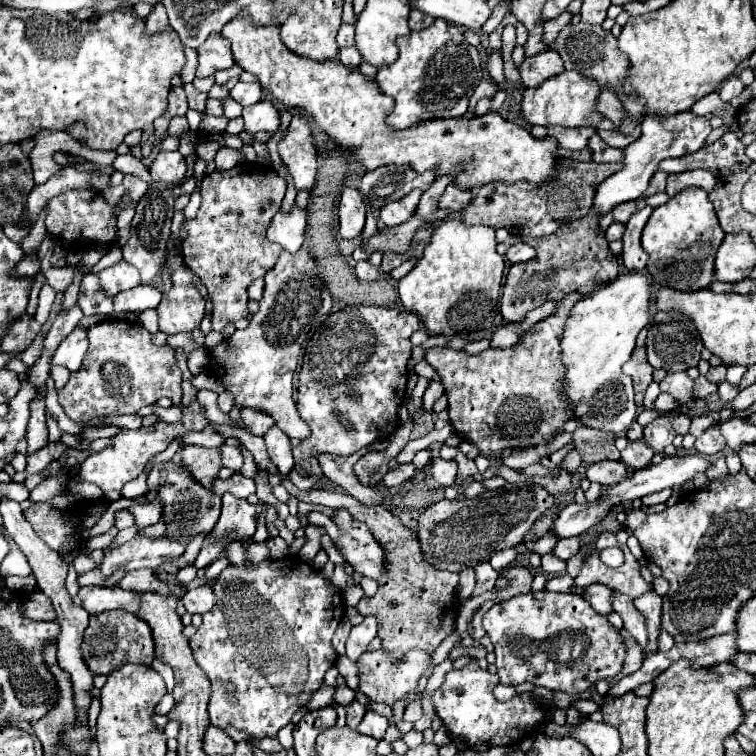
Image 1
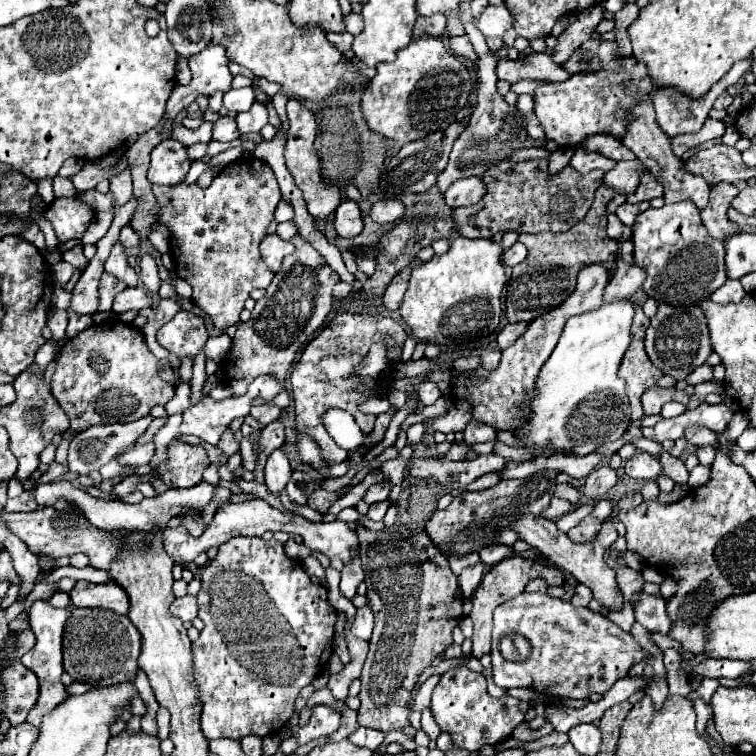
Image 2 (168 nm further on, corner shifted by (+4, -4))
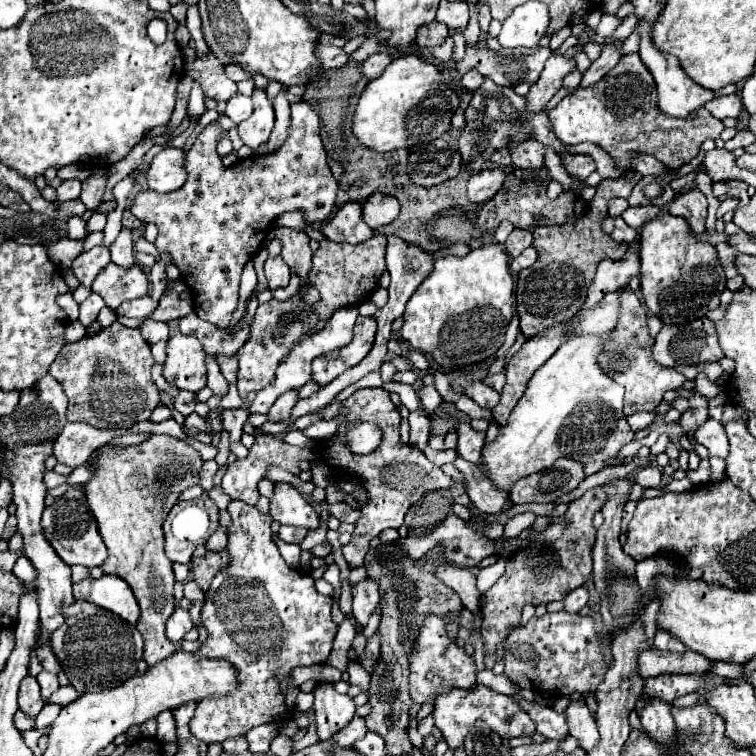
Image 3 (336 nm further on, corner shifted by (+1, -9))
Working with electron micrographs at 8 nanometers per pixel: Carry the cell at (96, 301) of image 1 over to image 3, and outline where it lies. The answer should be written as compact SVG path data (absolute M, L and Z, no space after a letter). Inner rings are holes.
M108 264L92 282L92 292L100 294L112 310L132 298L142 298L148 292L148 278L140 266L124 270L116 264Z

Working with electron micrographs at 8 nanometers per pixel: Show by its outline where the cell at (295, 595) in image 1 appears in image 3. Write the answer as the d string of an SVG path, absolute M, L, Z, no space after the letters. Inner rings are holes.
M232 500L228 504L228 512L232 516L232 526L228 532L230 562L214 576L210 590L206 592L202 606L202 626L208 632L208 640L196 654L202 658L230 662L236 668L238 686L230 694L212 694L210 698L204 698L196 704L194 718L190 720L190 730L198 740L206 744L244 736L250 728L262 724L290 720L296 708L296 696L300 692L300 688L292 684L292 670L304 664L326 662L332 650L334 634L338 630L330 616L332 598L318 594L312 576L300 572L298 568L290 568L280 556L278 546L272 542L270 514L260 514L254 506L240 500Z

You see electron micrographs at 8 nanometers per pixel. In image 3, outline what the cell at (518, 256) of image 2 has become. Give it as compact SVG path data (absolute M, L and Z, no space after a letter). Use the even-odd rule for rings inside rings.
M530 246L530 248L526 248L520 256L512 258L510 270L512 270L512 272L520 272L520 270L524 270L524 268L530 268L536 258L538 258L538 254L536 254L536 250Z

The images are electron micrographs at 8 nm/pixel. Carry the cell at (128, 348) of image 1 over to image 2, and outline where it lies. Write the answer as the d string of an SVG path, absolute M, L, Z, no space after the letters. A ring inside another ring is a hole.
M103 321L67 339L55 357L55 373L51 377L53 395L67 411L73 431L93 425L127 423L149 415L151 407L165 405L175 389L157 373L157 357L147 349L139 329L123 321Z

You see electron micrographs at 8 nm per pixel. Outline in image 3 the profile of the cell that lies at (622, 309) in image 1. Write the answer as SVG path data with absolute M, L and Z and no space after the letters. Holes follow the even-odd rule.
M610 334L574 336L564 342L560 350L552 358L548 358L548 362L544 362L542 368L536 370L536 374L528 382L524 396L512 410L508 424L502 426L498 438L486 444L482 450L482 464L486 466L492 484L508 492L516 480L552 466L558 458L570 458L582 464L592 460L606 460L634 438L622 412L624 390L610 376L606 376L602 366L598 366L598 354L604 350L604 344L608 340Z

